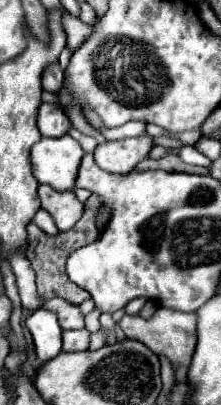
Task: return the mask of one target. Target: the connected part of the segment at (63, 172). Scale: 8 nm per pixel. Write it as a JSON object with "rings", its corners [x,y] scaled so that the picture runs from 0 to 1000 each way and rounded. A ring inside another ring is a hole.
{"rings":[[[321,336],[186,341],[140,365],[149,435],[249,469],[339,469],[339,440],[376,380],[376,365]]]}

